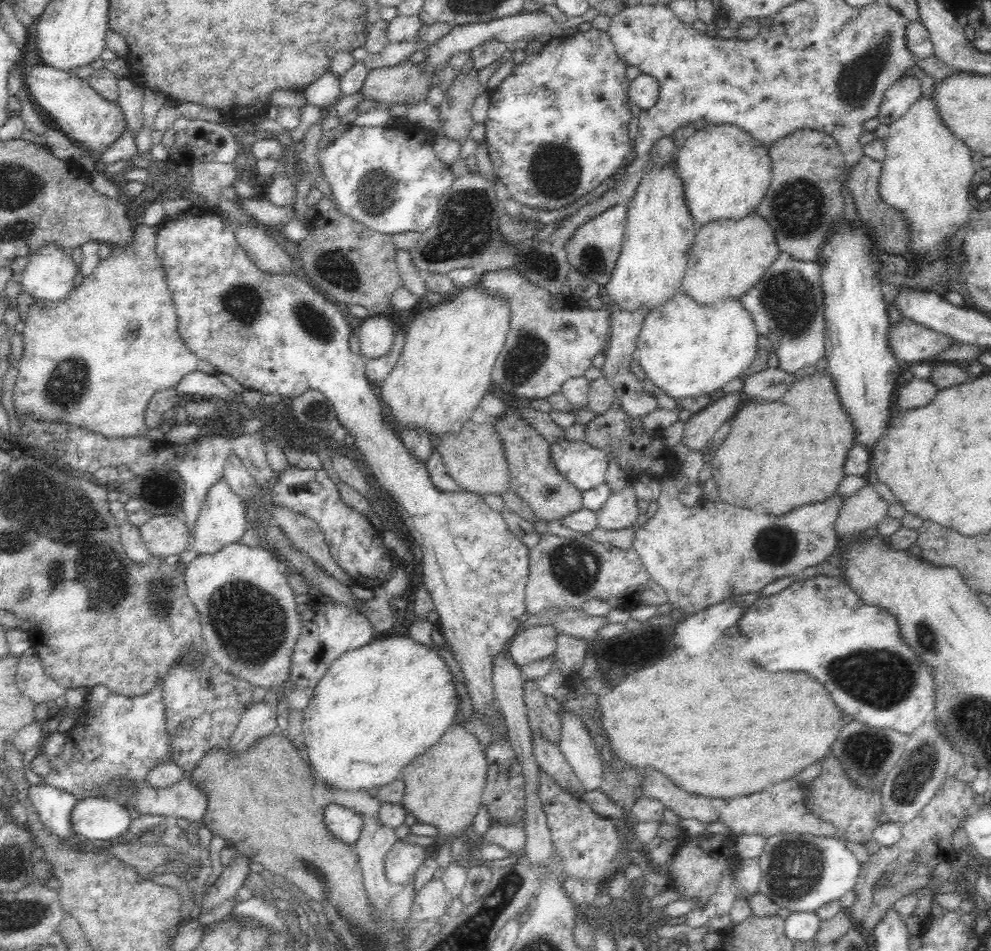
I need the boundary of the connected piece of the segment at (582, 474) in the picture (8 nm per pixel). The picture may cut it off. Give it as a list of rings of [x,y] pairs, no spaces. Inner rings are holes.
[[[565,438],[549,445],[549,449],[560,474],[578,490],[590,490],[604,483],[609,465],[606,451],[585,440],[570,442]]]

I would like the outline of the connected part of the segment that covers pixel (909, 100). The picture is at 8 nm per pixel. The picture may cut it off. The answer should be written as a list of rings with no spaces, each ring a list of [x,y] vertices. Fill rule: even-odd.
[[[903,76],[896,80],[894,84],[884,93],[882,102],[879,106],[878,120],[881,124],[890,124],[902,118],[903,114],[921,96],[920,78],[914,76]]]

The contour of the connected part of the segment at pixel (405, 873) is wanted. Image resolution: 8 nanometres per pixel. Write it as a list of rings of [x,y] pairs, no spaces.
[[[396,841],[386,853],[384,871],[390,885],[404,887],[414,884],[417,873],[426,860],[423,846]]]

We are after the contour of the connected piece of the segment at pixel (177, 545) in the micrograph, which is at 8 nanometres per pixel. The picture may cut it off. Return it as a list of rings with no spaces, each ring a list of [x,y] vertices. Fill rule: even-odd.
[[[181,515],[153,516],[139,531],[152,557],[165,559],[191,548],[191,537]]]

